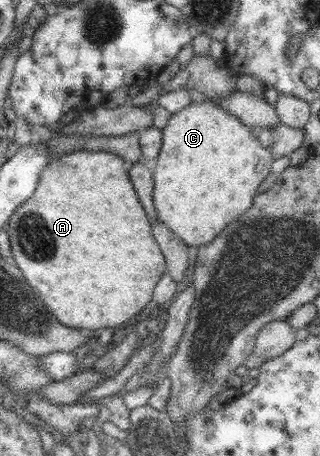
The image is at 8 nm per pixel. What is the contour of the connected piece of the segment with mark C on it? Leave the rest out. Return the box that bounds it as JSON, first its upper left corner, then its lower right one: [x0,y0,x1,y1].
[152,101,274,246]

